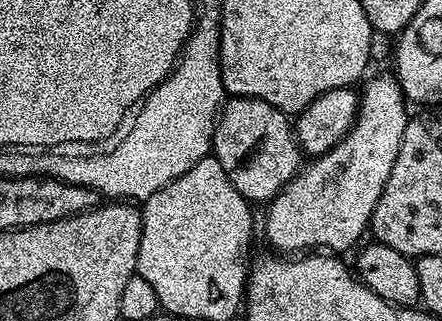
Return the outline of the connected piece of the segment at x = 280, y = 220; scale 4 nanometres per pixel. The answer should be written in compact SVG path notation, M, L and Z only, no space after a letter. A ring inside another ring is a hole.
M382 73L379 77L372 77L361 86L358 117L348 135L344 135L344 139L340 139L340 143L336 143L336 147L327 153L303 164L298 174L269 202L270 222L266 225L266 237L270 240L271 250L282 255L302 255L307 251L353 250L363 240L362 232L365 234L369 230L372 211L376 211L384 183L388 183L388 175L392 175L392 166L396 164L396 155L400 155L400 143L404 139L404 127L408 120L408 102L397 76L390 74L389 77Z

